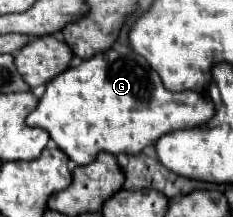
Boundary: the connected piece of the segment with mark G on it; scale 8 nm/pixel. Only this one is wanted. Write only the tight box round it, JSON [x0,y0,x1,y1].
[25,49,215,165]

